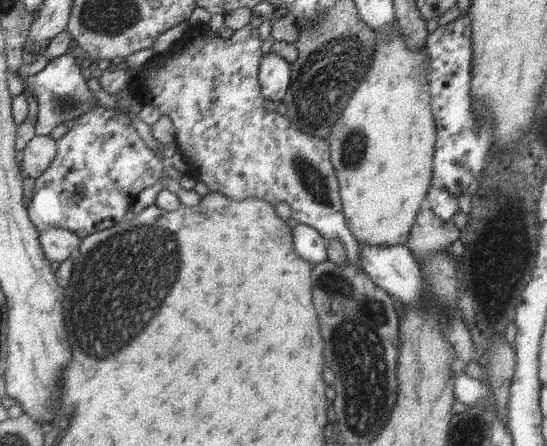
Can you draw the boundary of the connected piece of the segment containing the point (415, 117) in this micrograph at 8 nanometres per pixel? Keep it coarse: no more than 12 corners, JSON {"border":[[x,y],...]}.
{"border":[[374,30],[329,134],[346,226],[404,245],[431,187],[428,56]]}

